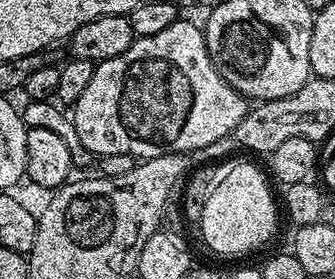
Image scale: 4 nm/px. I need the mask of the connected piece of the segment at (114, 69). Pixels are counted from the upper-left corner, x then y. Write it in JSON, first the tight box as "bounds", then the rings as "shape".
{"bounds":[74,20,250,160],"shape":[[[178,20],[174,24],[170,24],[170,28],[165,28],[165,30],[158,32],[155,36],[137,38],[129,50],[122,52],[122,56],[114,56],[114,60],[95,63],[96,71],[94,76],[90,76],[90,85],[86,87],[86,92],[82,92],[82,96],[78,96],[74,107],[74,121],[80,141],[95,156],[128,153],[132,154],[136,160],[143,160],[146,158],[157,158],[163,154],[191,155],[193,153],[192,150],[204,150],[207,146],[212,146],[215,142],[222,141],[227,134],[229,137],[235,131],[240,121],[248,115],[250,109],[249,99],[242,97],[216,70],[216,66],[213,64],[212,57],[206,46],[203,29],[197,23],[195,26],[192,22],[184,21]]]}

